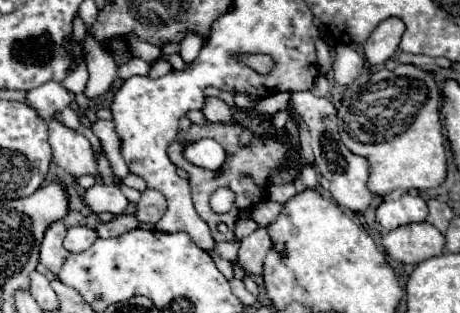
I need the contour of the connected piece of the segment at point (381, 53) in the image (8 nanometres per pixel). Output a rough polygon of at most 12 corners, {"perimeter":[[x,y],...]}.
{"perimeter":[[379,23],[363,45],[367,61],[381,65],[397,51],[405,25]]}

